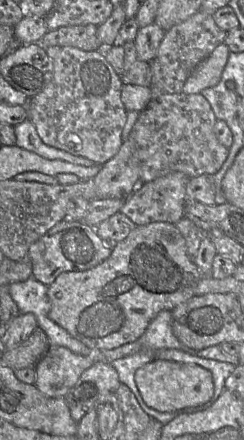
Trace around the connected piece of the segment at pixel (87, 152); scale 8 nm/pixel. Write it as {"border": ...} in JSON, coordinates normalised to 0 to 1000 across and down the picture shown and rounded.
{"border":[[[205,105],[184,118],[217,141],[213,177],[164,211],[119,220],[115,270],[189,330],[422,375],[484,348],[504,323],[520,250],[496,227],[492,173],[430,134],[422,114]]]}

